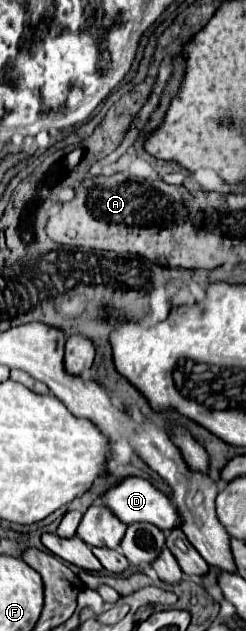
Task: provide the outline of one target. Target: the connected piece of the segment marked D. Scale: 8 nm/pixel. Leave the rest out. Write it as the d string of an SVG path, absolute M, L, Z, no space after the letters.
M125 478L121 484L111 488L99 502L105 504L107 508L111 508L113 514L117 514L119 520L125 522L125 524L151 522L151 524L159 526L159 530L163 530L163 532L181 528L181 514L175 508L173 500L169 496L165 496L159 488L155 488L151 482L143 480L143 478Z

